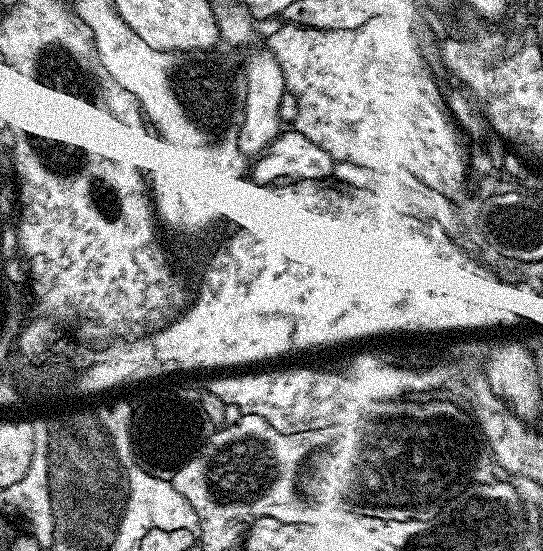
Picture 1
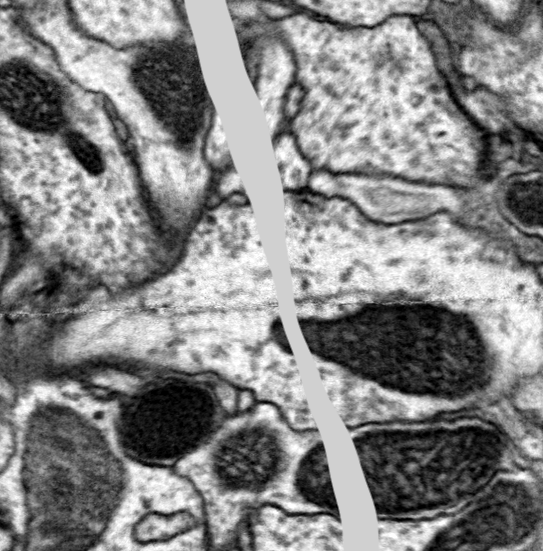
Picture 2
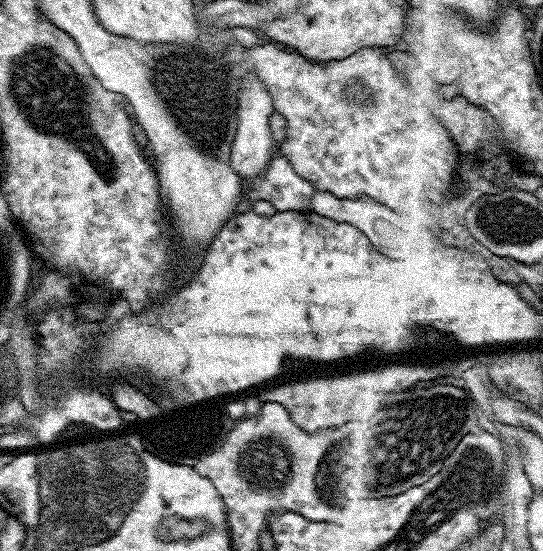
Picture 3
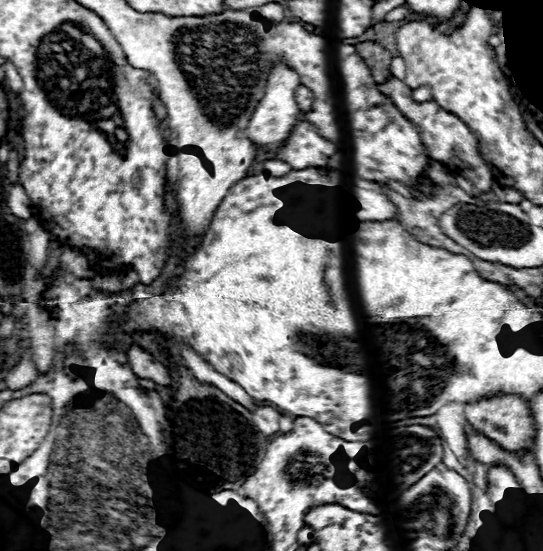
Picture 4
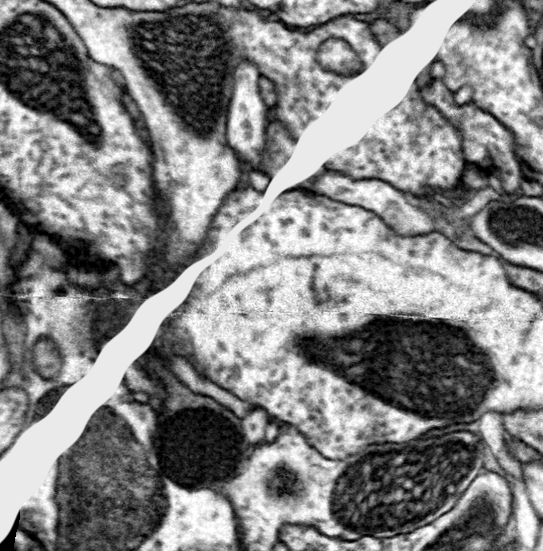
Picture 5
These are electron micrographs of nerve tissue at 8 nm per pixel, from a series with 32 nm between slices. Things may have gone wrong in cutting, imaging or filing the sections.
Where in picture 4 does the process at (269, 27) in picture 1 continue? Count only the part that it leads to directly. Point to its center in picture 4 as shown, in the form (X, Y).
(272, 11)

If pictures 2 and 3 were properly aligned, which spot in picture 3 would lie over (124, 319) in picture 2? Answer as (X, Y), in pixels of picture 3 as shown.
(145, 337)

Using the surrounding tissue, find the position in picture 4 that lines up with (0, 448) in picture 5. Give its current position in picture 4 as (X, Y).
(23, 454)

